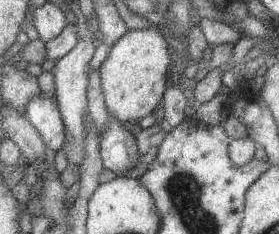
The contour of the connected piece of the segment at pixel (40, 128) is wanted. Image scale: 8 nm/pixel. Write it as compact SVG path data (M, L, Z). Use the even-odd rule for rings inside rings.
M40 90L28 98L23 113L43 139L45 146L54 151L62 148L64 126L55 97L50 97Z

